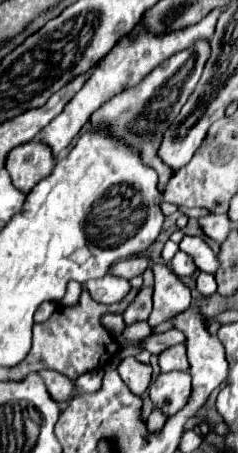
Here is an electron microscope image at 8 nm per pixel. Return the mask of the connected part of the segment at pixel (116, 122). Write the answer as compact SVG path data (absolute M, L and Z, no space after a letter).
M198 40L198 44L170 56L158 68L154 68L150 74L146 74L144 80L138 82L134 88L120 92L118 96L114 96L110 102L106 102L100 110L96 110L92 114L92 120L90 120L92 126L110 126L110 132L114 136L120 136L122 140L126 140L126 144L130 144L142 152L142 160L158 172L158 176L160 176L158 188L162 188L162 192L164 192L168 180L172 178L170 176L172 170L166 168L166 164L156 156L156 150L160 144L158 142L160 134L154 136L154 132L164 132L170 124L164 120L174 118L180 112L180 108L186 104L190 92L194 92L194 86L200 80L200 74L202 74L208 58L210 58L208 40Z

